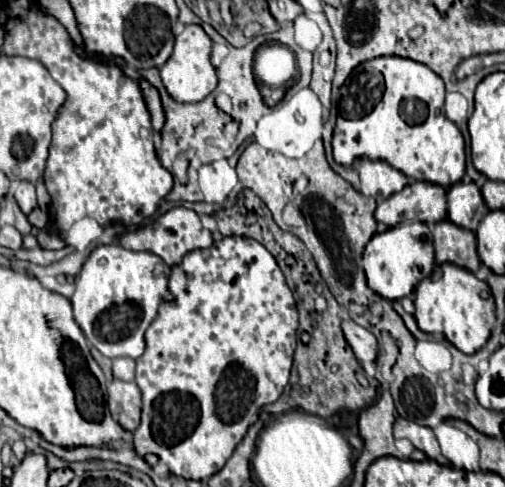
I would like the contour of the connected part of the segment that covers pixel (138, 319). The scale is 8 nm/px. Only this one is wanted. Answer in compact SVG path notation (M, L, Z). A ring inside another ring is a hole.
M99 245L93 249L89 259L85 261L81 273L75 279L75 293L71 297L73 305L73 315L77 325L83 329L87 341L97 347L105 357L115 359L115 357L131 357L137 359L145 351L145 331L157 317L157 309L165 301L173 301L173 295L169 291L169 275L171 267L157 255L149 251L127 251L121 245Z

